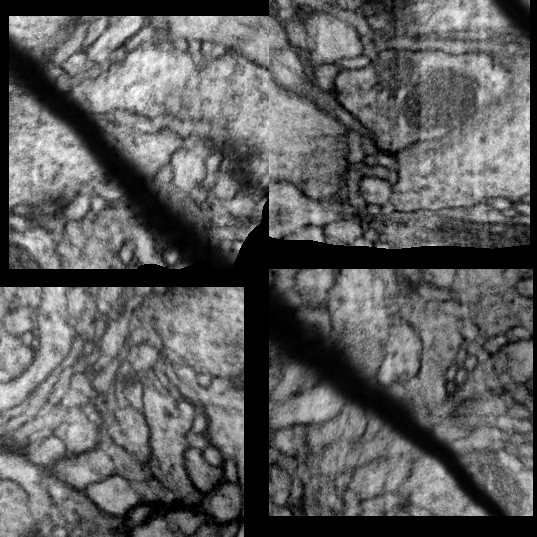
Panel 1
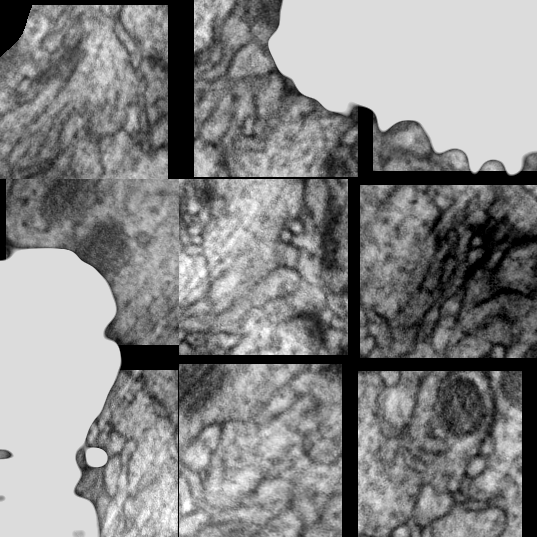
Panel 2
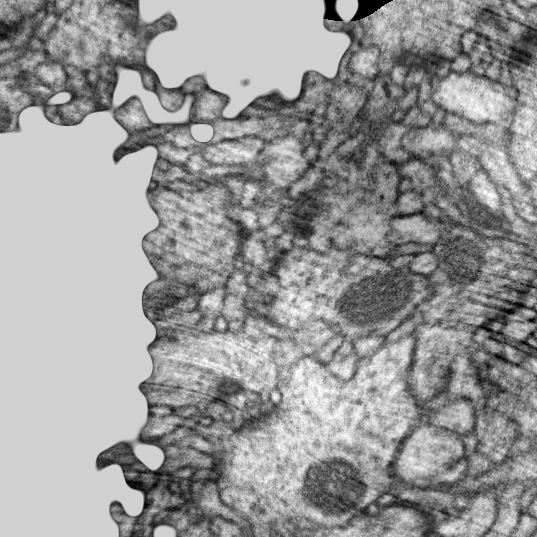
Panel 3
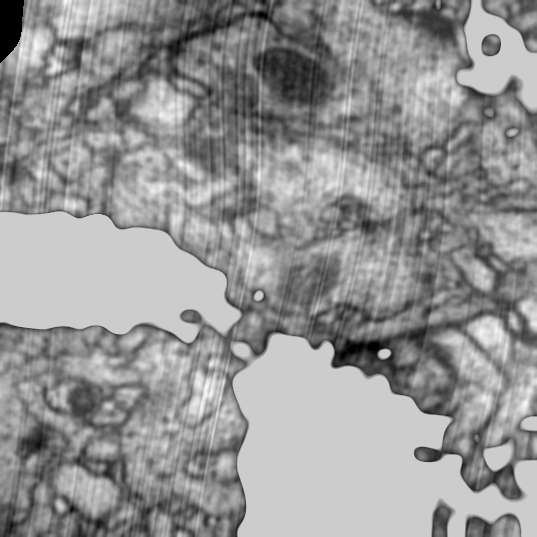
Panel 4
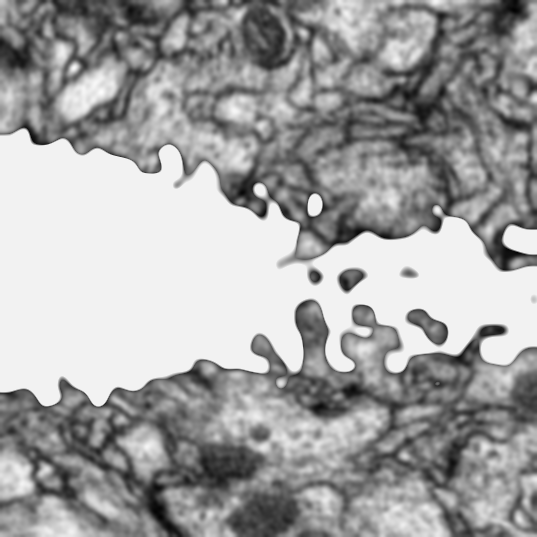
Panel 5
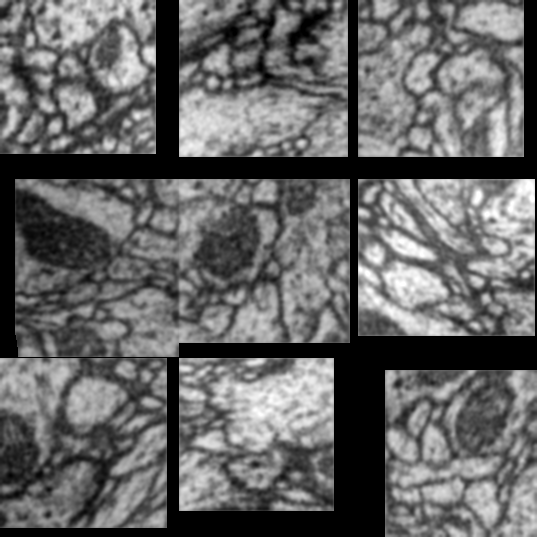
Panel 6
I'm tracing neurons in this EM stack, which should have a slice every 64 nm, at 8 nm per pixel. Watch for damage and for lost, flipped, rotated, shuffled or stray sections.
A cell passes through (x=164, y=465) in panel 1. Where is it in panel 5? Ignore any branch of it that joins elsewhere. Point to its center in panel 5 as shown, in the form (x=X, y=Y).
(x=505, y=150)

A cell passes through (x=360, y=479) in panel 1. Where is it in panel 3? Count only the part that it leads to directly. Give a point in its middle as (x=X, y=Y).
(x=343, y=368)

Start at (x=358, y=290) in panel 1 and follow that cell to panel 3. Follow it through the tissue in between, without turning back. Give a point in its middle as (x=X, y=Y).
(x=353, y=207)

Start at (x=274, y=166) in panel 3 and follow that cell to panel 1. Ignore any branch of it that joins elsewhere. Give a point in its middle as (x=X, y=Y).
(x=440, y=273)

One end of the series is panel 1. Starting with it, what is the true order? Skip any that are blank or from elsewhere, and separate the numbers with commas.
1, 4, 5, 2, 6, 3

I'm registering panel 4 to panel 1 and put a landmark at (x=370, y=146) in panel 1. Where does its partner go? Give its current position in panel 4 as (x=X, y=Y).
(x=236, y=12)

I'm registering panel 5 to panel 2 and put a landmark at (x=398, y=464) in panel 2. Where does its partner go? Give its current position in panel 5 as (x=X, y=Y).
(x=198, y=87)

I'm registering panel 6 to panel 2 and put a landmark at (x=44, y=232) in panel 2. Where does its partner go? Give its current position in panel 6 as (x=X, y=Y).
(x=29, y=517)

